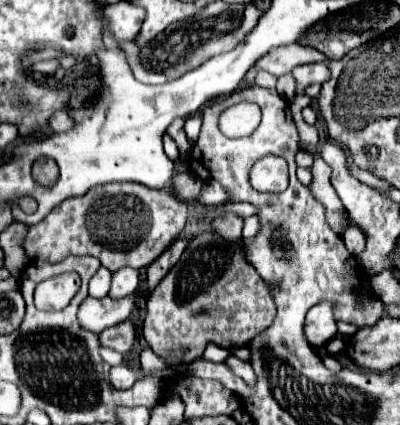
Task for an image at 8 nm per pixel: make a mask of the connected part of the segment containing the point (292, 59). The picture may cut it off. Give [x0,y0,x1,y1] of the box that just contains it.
[241,45,329,87]

